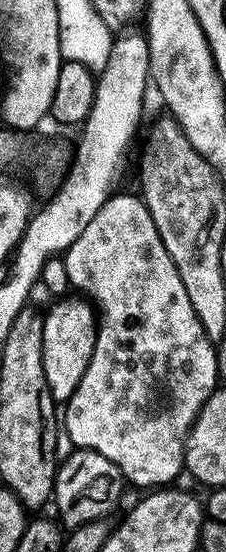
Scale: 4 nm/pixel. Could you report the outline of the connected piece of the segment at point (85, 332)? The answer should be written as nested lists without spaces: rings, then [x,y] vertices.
[[[59,298],[57,300],[59,303],[50,312],[47,310],[44,315],[44,345],[42,346],[44,373],[50,386],[50,396],[58,405],[64,405],[72,397],[72,393],[76,393],[92,361],[92,353],[98,340],[99,320],[96,318],[95,308],[82,299],[68,298]]]

